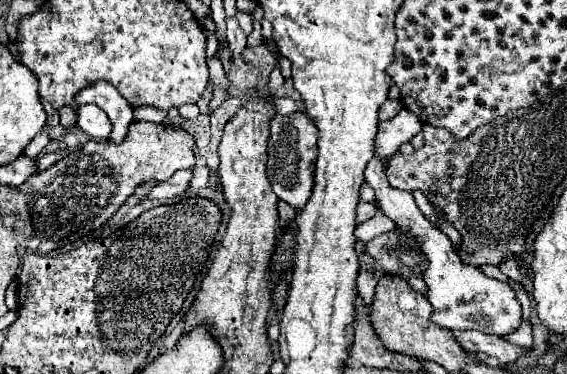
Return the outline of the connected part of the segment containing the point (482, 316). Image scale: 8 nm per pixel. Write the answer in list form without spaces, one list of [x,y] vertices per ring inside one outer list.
[[[374,155],[364,171],[366,183],[374,187],[376,199],[380,203],[380,209],[384,215],[388,215],[396,225],[400,225],[404,231],[410,231],[424,247],[424,253],[428,255],[430,265],[424,271],[424,281],[428,285],[428,301],[434,307],[432,321],[440,327],[452,329],[452,331],[480,331],[488,335],[498,335],[506,337],[516,331],[522,323],[522,307],[520,301],[516,299],[516,291],[508,283],[500,283],[492,277],[486,277],[478,267],[468,267],[462,265],[460,257],[452,249],[452,241],[448,235],[438,231],[430,221],[424,219],[420,209],[416,207],[414,197],[408,191],[398,191],[392,189],[386,175],[384,175],[384,165],[378,155]]]

